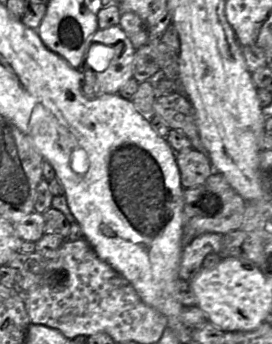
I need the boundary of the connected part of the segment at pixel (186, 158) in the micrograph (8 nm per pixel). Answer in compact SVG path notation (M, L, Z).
M190 148L175 153L175 157L180 172L180 181L184 189L202 184L214 171L204 151Z

